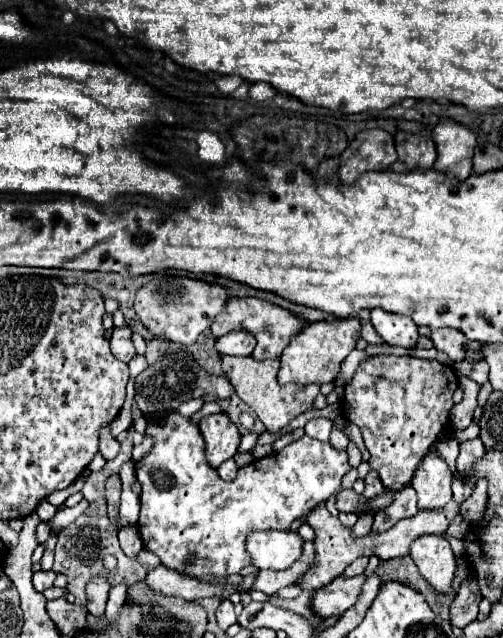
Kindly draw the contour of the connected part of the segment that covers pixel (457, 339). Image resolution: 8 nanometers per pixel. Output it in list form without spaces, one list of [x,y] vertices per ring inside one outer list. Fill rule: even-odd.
[[[441,328],[431,332],[431,340],[437,350],[445,352],[453,362],[463,362],[465,360],[465,344],[467,338],[463,332],[453,330],[453,328]]]

